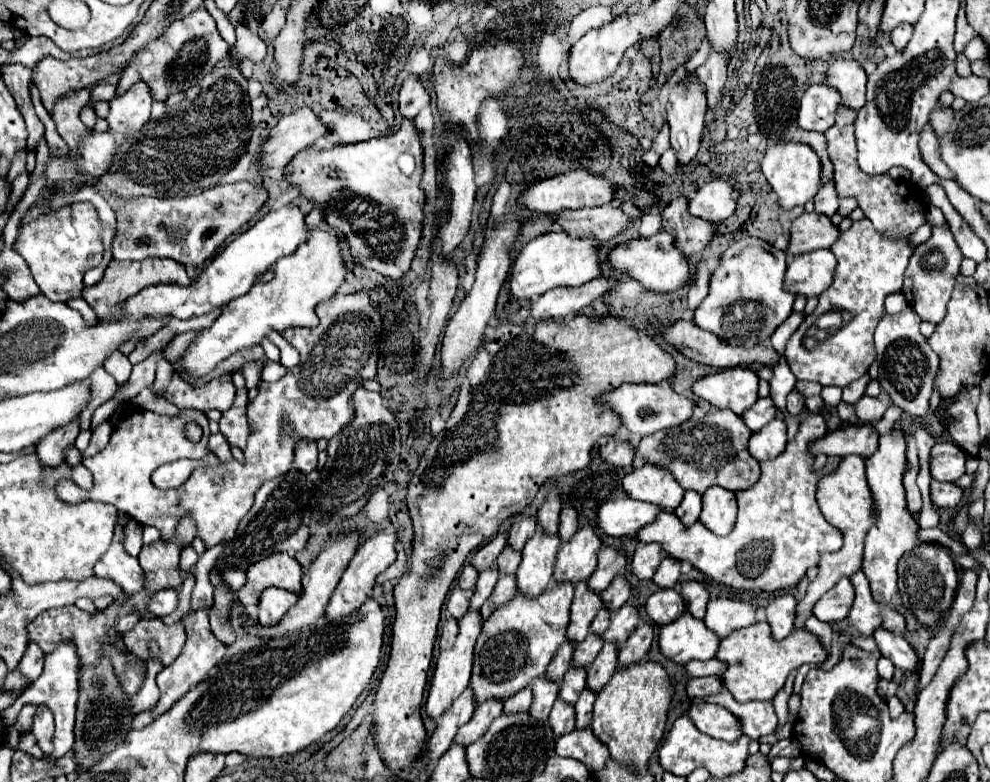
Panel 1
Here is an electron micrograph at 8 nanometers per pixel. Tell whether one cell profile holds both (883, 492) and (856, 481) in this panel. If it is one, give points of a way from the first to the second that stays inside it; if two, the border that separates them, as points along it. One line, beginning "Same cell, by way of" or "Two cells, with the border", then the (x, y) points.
Two cells, with the border (861, 569), (865, 553), (865, 538), (871, 526), (876, 524), (878, 518), (875, 499), (866, 477), (865, 460)

